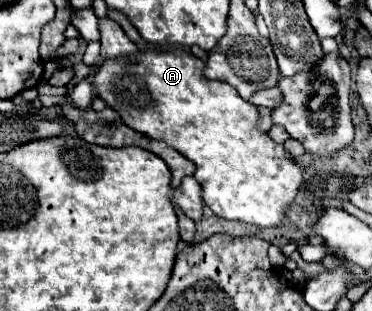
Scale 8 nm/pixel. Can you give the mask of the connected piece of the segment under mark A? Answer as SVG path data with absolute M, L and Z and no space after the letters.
M148 49L130 57L102 59L92 71L92 87L96 97L104 99L110 109L118 111L130 129L168 143L196 165L194 177L202 185L202 201L218 217L238 219L260 227L276 227L282 223L284 213L292 205L292 197L296 197L302 183L300 165L290 159L282 145L256 129L258 109L240 99L236 89L228 87L228 83L206 79L204 63L190 51Z

